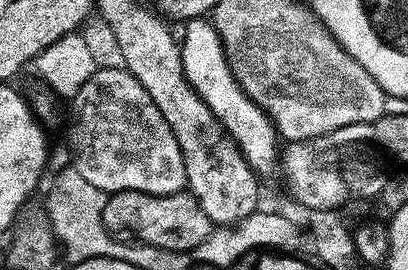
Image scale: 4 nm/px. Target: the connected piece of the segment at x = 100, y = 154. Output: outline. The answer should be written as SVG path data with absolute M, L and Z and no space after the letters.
M101 67L94 76L84 84L74 99L71 99L70 126L68 128L68 144L72 156L72 168L84 177L88 184L95 185L106 195L111 196L123 191L144 192L152 196L168 196L183 193L189 182L187 166L179 141L172 132L171 125L156 107L148 90L129 70Z

